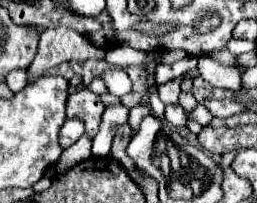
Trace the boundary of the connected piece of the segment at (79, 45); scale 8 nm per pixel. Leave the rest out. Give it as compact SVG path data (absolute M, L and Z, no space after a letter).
M45 29L39 37L39 51L29 65L27 83L37 81L47 69L71 59L103 59L105 51L73 29Z

